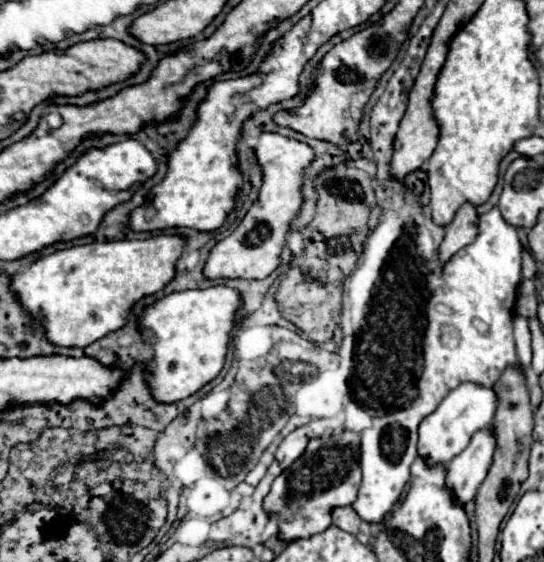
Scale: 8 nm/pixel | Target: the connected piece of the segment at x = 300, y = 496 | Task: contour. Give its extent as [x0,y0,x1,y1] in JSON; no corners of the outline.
[265,431,359,539]

